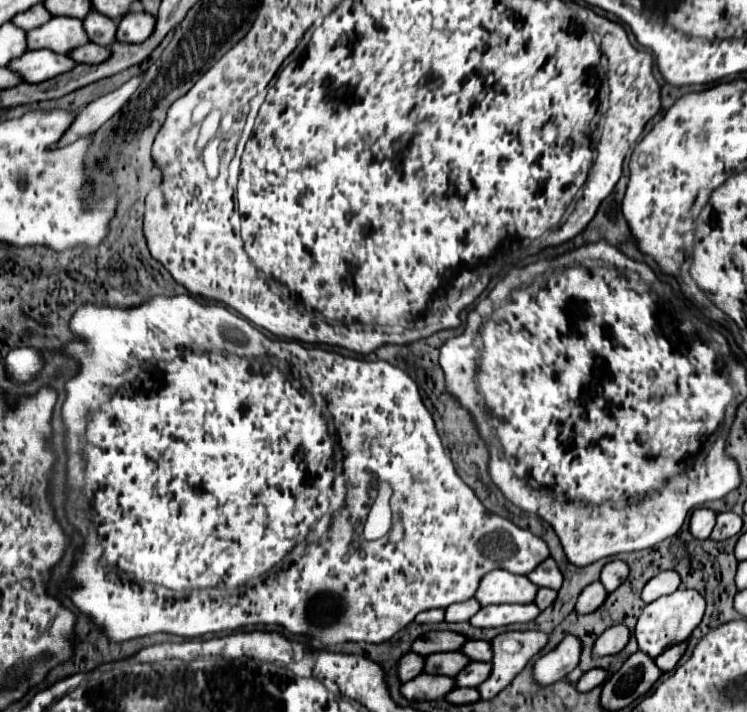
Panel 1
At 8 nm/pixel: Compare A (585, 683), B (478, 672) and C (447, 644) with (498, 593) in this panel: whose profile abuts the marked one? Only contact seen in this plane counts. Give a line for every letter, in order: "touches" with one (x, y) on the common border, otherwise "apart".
A: apart
B: apart
C: apart

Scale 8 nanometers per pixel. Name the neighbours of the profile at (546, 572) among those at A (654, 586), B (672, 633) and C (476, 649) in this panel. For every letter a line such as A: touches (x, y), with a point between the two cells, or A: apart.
A: apart
B: apart
C: apart

